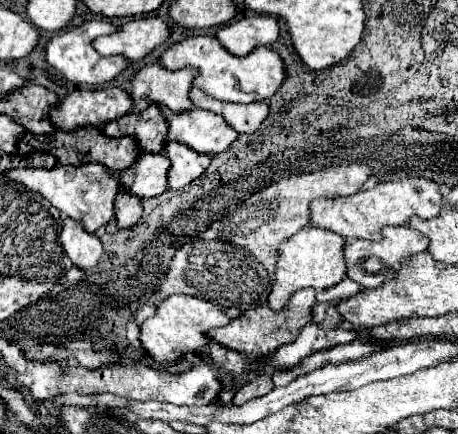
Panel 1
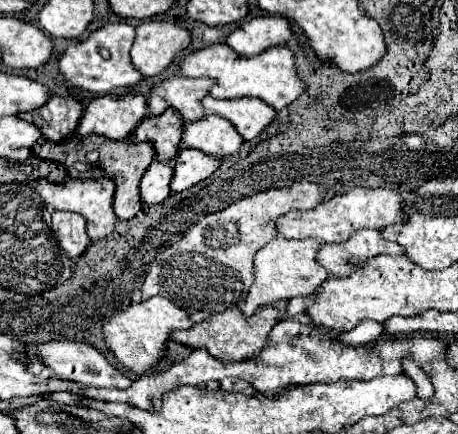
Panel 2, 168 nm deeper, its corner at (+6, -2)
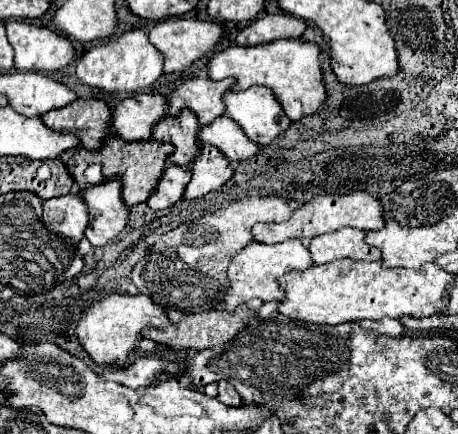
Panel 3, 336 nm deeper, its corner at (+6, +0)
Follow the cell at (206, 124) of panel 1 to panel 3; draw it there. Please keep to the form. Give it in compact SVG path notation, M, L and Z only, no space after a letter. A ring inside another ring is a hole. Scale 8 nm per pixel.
M218 116L208 126L202 126L198 132L198 140L200 144L216 146L232 162L246 160L258 152L258 146L250 142L242 128L228 116Z

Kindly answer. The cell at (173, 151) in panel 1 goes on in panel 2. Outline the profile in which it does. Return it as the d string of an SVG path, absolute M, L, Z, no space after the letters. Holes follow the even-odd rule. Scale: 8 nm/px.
M182 148L180 154L176 156L176 166L174 166L174 178L172 178L172 192L182 192L208 176L212 176L220 166L218 158L212 158L204 154L202 150L194 148Z

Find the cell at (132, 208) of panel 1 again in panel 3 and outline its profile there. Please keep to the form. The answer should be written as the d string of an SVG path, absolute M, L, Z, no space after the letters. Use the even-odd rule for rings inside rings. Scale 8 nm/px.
M106 138L104 146L98 150L84 150L84 148L72 148L60 154L60 160L64 162L64 166L68 168L68 172L74 176L74 180L82 186L84 184L84 164L86 162L100 162L102 164L102 172L106 174L106 178L116 178L122 182L122 198L126 206L136 206L140 202L146 202L148 196L152 194L154 186L158 184L166 158L172 152L172 144L164 144L164 142L156 142L156 140L142 140L142 142L124 142L122 138Z

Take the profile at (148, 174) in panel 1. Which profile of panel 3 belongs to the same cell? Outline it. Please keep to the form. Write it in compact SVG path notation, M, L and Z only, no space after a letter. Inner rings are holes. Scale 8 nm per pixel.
M166 164L160 182L148 198L148 206L154 210L162 210L178 202L184 194L184 184L188 184L188 168L180 168L174 164Z

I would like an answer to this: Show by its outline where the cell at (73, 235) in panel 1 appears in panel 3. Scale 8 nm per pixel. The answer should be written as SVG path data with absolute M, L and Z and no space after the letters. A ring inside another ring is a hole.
M78 194L58 196L46 200L42 220L54 232L80 242L84 240L84 232L88 228L88 210Z

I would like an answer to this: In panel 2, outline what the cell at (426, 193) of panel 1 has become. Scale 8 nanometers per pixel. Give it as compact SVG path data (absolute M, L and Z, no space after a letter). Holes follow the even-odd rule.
M356 186L350 192L346 192L342 196L334 196L330 200L324 200L310 210L304 210L304 212L292 210L292 212L280 216L276 220L276 230L278 230L278 236L282 236L286 240L314 238L316 242L326 244L326 242L344 242L344 240L348 240L348 236L354 230L360 230L360 228L382 230L382 228L386 228L390 224L398 224L398 222L404 222L402 196L398 192Z

